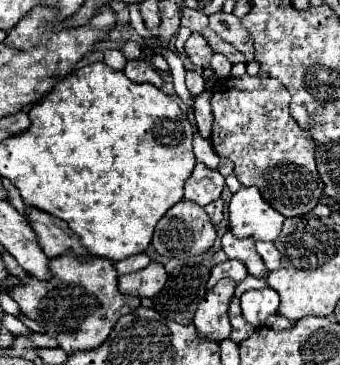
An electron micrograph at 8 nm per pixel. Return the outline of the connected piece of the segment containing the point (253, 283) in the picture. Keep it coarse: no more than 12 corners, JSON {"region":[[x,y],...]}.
{"region":[[248,276],[237,284],[234,295],[238,298],[250,289],[267,286],[266,276]]}

